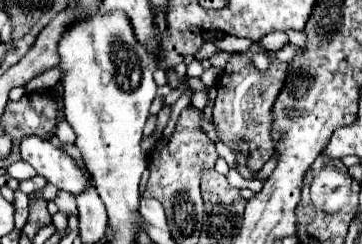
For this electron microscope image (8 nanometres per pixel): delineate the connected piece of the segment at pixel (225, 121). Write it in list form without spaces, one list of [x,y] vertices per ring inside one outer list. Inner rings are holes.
[[[253,43],[243,53],[231,53],[231,57],[217,81],[217,99],[215,99],[215,107],[213,107],[215,123],[219,125],[219,133],[223,133],[225,145],[235,141],[235,137],[243,137],[247,141],[247,145],[251,145],[251,157],[237,157],[239,165],[247,165],[251,171],[259,171],[269,161],[269,157],[275,155],[275,143],[271,139],[273,103],[285,85],[287,67],[289,65],[279,61],[271,51]],[[255,53],[265,53],[269,57],[271,63],[265,71],[259,71],[253,65]]]

